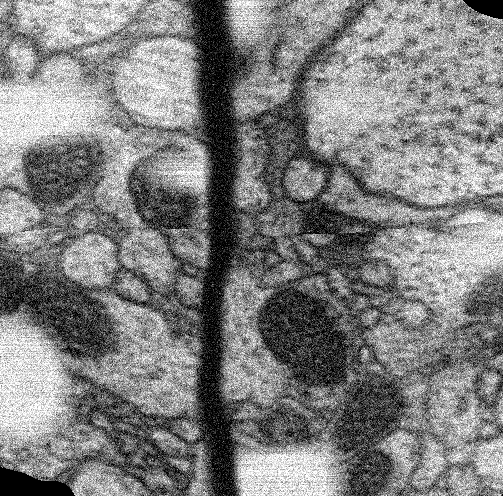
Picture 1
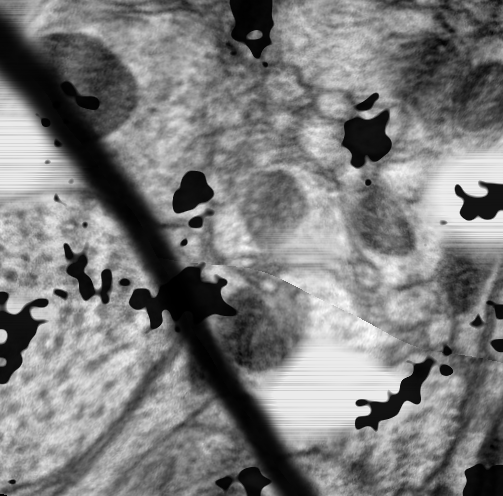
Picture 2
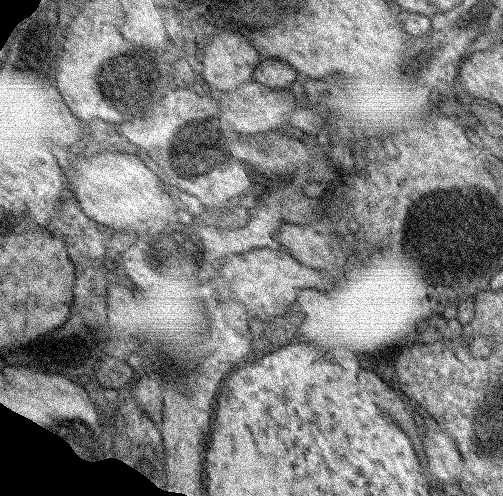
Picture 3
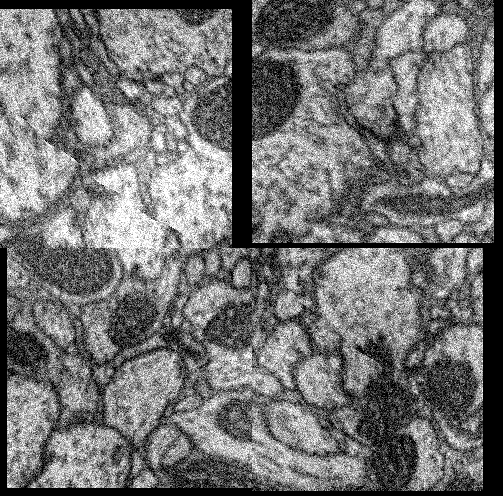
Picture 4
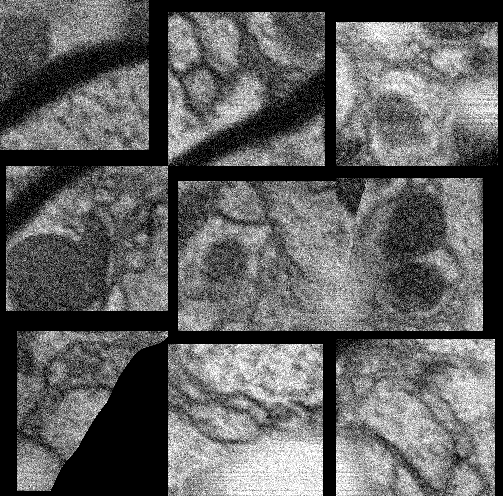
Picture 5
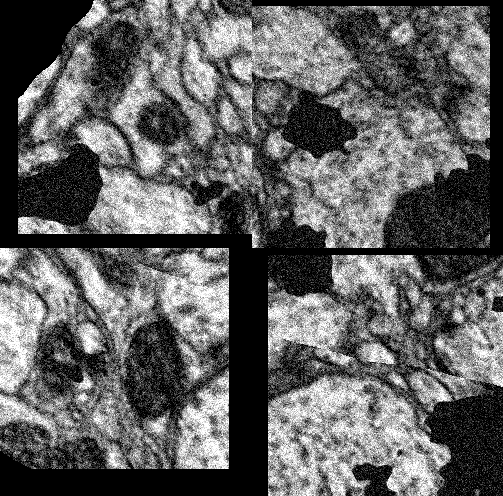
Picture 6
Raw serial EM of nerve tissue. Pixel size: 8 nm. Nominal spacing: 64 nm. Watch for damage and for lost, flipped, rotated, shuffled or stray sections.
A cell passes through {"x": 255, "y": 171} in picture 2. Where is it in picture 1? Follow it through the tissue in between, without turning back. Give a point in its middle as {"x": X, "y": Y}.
{"x": 162, "y": 190}

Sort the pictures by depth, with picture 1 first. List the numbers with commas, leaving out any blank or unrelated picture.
1, 3, 2, 4, 5, 6

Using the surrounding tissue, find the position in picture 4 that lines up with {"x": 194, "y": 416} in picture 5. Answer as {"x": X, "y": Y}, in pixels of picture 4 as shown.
{"x": 95, "y": 19}

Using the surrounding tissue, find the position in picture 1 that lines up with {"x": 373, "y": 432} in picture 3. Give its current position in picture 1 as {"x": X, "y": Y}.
{"x": 449, "y": 172}

